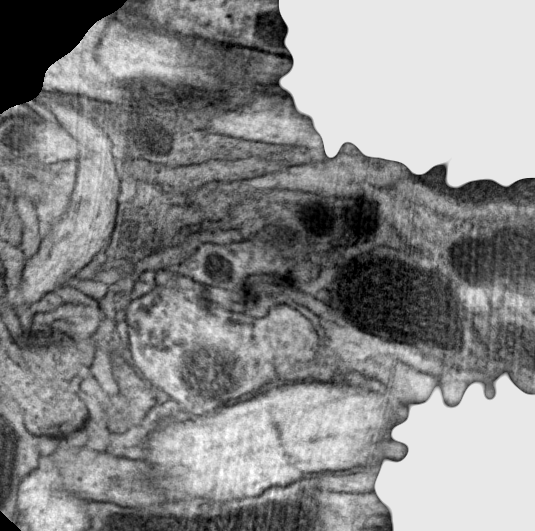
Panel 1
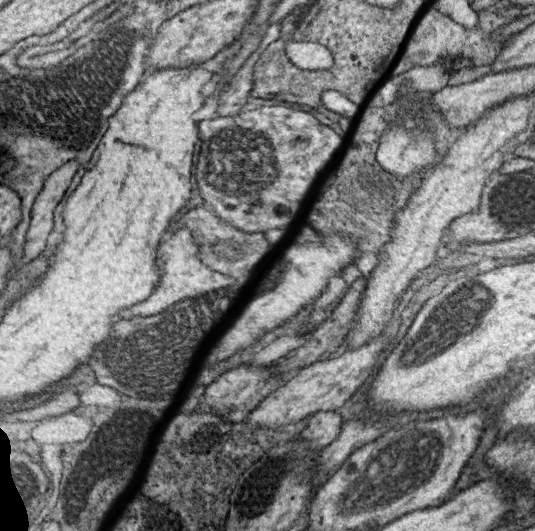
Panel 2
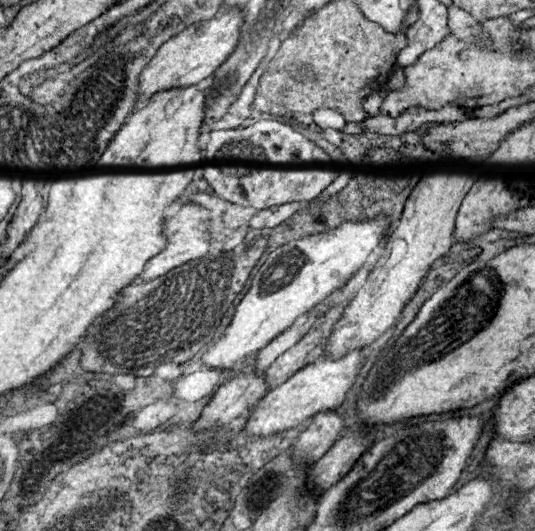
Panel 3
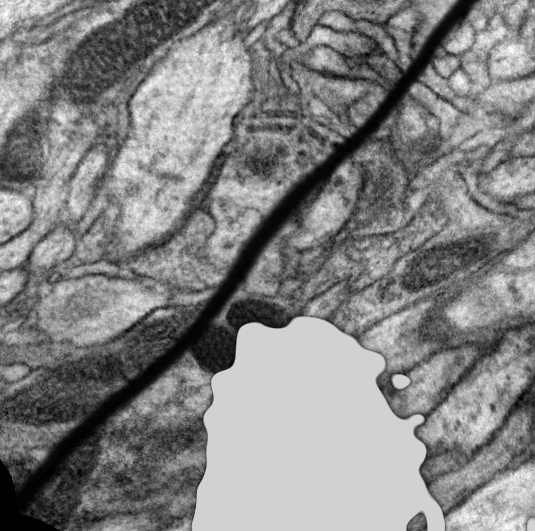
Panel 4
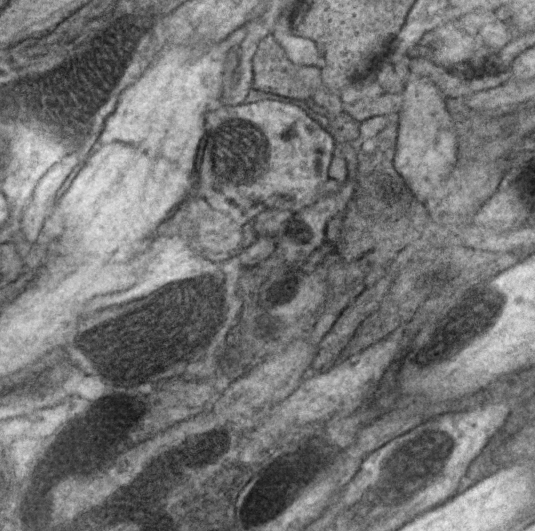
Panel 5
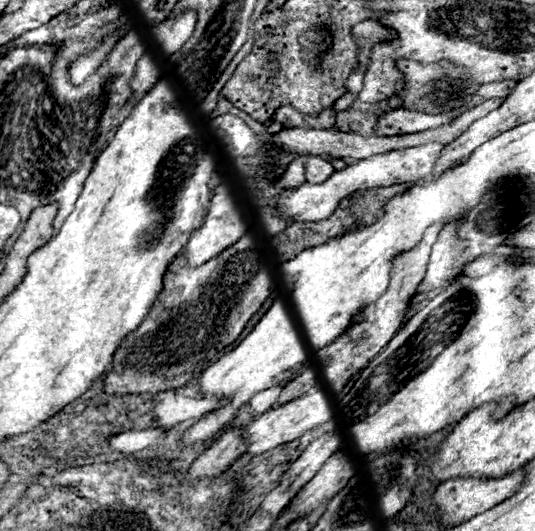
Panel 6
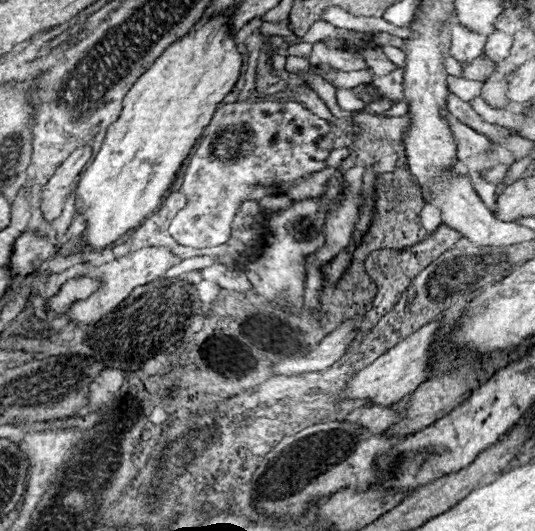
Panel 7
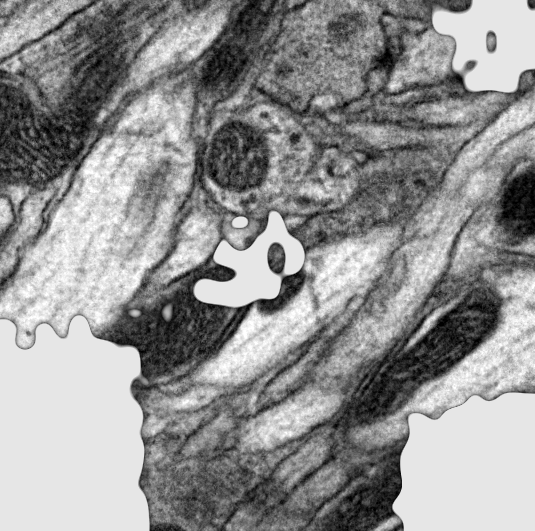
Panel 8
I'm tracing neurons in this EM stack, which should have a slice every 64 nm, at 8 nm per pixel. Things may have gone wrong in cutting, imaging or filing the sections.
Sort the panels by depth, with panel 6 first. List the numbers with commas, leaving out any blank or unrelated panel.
6, 8, 3, 2, 5, 1, 7, 4

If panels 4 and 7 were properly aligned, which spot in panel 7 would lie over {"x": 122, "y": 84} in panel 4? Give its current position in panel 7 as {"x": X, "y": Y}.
{"x": 122, "y": 81}

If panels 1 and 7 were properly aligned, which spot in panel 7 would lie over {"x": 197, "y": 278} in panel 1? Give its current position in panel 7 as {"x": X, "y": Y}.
{"x": 308, "y": 203}

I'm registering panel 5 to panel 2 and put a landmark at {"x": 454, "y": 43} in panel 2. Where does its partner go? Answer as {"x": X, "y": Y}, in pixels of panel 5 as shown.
{"x": 477, "y": 51}

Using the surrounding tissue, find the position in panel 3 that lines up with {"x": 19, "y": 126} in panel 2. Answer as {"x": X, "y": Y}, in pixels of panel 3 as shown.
{"x": 12, "y": 155}

